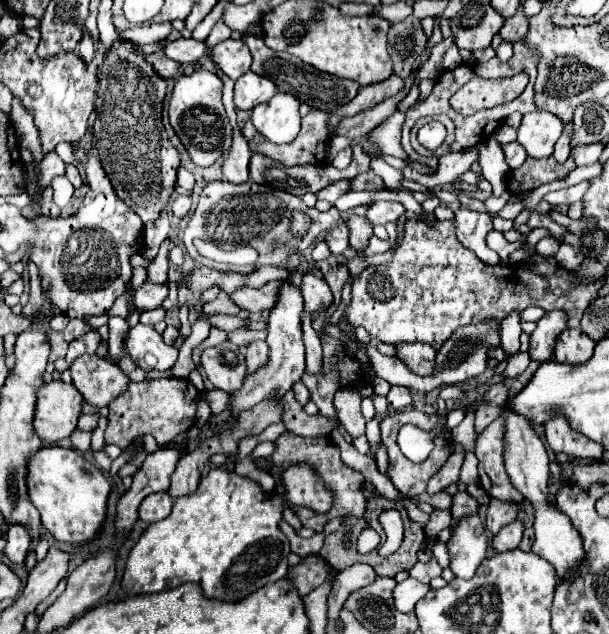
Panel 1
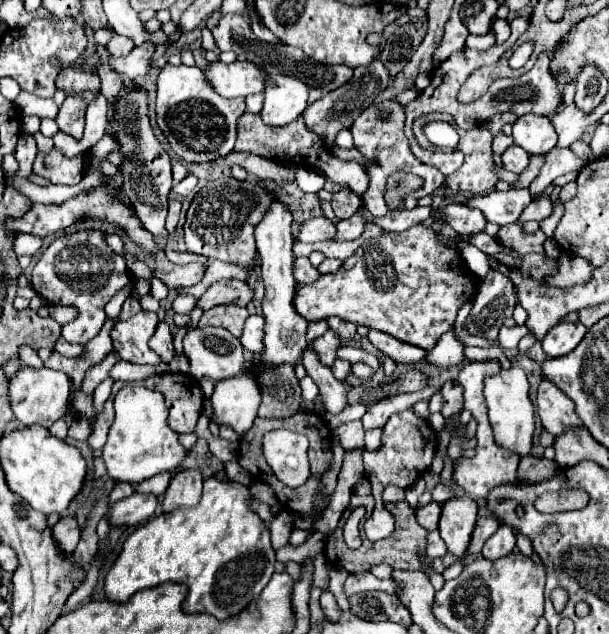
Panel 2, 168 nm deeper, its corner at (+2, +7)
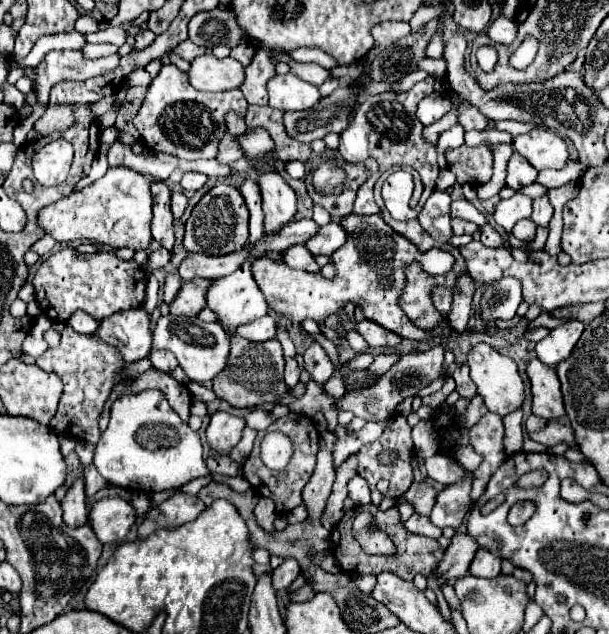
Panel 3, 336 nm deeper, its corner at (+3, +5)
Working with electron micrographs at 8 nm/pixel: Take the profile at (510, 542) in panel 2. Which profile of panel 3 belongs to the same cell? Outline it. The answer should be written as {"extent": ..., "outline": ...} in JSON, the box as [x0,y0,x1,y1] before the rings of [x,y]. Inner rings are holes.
{"extent":[469,548,501,578],"outline":[[[479,548],[471,562],[469,572],[481,578],[495,578],[501,574],[501,558],[489,552],[487,548]]]}

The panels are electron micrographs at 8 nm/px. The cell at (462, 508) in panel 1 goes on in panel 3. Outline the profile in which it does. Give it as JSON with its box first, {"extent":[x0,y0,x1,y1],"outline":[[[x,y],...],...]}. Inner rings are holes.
{"extent":[401,482,437,516],"outline":[[[413,482],[411,488],[401,496],[401,500],[409,500],[415,504],[415,512],[429,516],[431,508],[435,506],[435,498],[437,498],[437,490],[433,486],[429,486],[427,482]]]}

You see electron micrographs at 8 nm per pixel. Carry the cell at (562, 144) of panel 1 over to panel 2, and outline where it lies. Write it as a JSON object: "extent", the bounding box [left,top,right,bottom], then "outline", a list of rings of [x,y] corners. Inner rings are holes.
{"extent":[528,148,584,200],"outline":[[[554,148],[550,154],[546,154],[546,164],[542,166],[538,178],[528,186],[530,196],[536,200],[540,194],[562,174],[578,172],[584,166],[584,162],[570,150],[570,148]]]}

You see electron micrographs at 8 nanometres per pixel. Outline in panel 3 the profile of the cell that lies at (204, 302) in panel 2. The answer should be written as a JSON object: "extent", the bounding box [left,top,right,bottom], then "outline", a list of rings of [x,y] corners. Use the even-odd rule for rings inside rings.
{"extent":[171,278,213,316],"outline":[[[193,278],[181,286],[179,296],[171,304],[171,314],[175,316],[197,316],[207,306],[207,290],[213,282],[203,278]]]}

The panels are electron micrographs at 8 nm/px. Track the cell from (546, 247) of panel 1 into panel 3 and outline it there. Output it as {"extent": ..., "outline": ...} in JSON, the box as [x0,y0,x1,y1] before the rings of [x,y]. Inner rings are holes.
{"extent":[513,218,537,240],"outline":[[[525,218],[525,220],[519,220],[519,222],[515,224],[513,234],[515,234],[519,240],[529,240],[529,238],[535,236],[535,230],[537,230],[537,226],[535,226],[529,218]]]}

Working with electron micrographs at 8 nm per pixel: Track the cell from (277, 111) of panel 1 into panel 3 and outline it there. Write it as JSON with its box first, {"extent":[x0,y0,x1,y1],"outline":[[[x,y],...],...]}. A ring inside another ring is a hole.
{"extent":[267,74,321,112],"outline":[[[293,74],[273,76],[267,82],[267,92],[269,92],[269,106],[279,108],[283,112],[309,110],[321,98],[315,86]]]}

